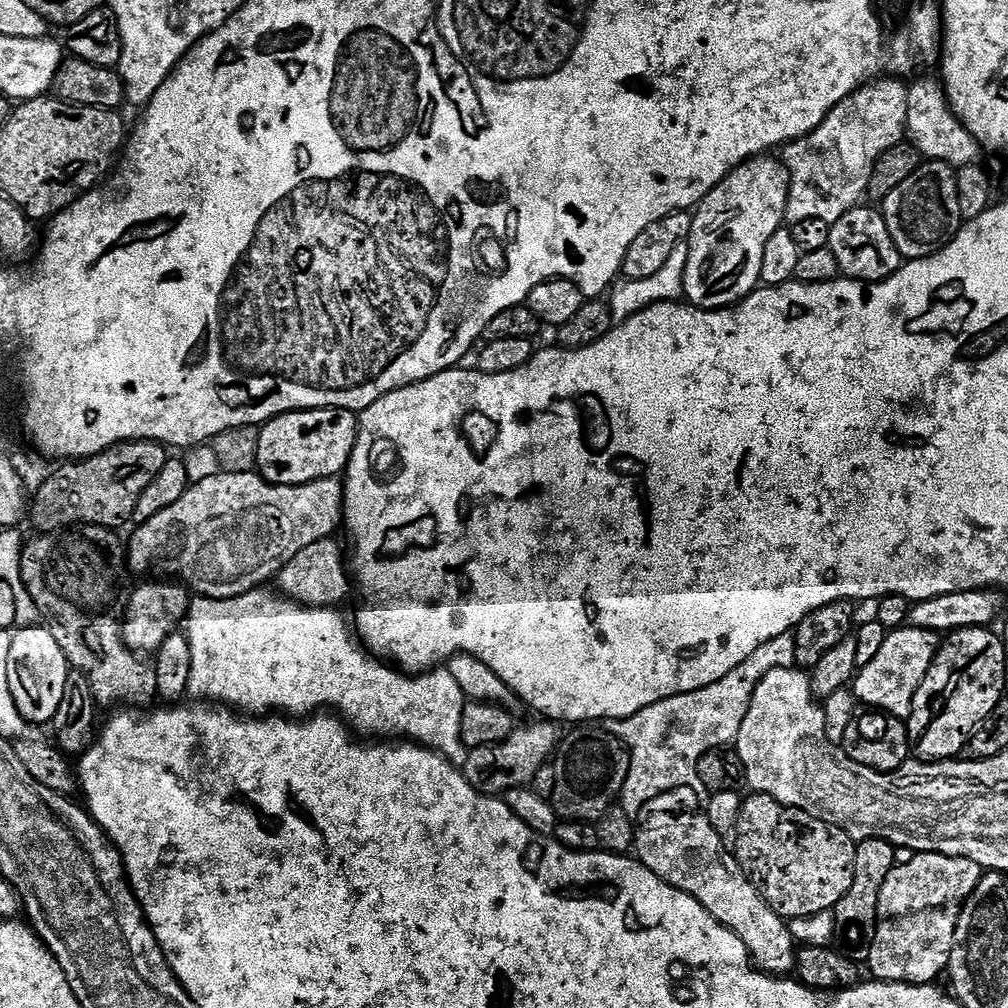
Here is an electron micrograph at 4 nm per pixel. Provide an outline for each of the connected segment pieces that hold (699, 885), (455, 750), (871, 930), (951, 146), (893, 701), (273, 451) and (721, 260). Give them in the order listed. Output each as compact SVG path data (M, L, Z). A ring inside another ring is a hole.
M675 788L662 793L648 803L635 829L635 859L649 868L658 878L662 878L662 882L693 896L719 924L738 934L738 938L742 938L746 946L748 955L752 957L753 965L759 971L767 972L769 976L787 977L795 969L798 944L792 939L784 917L779 916L761 898L758 889L748 881L747 874L740 868L735 855L725 847L724 841L715 832L707 817L700 813L702 808L700 798L702 798L700 792L689 788Z
M253 590L229 600L201 596L189 603L186 621L190 642L189 697L205 696L208 699L205 701L227 706L240 714L272 713L307 718L328 709L343 717L349 729L361 737L403 738L431 748L451 764L462 766L466 762L470 751L462 742L462 710L466 697L447 667L405 674L399 667L369 655L354 635L349 617L347 620L335 607L308 608L281 598L275 591L264 591L268 590Z
M891 839L861 840L856 845L856 860L854 866L854 878L850 890L836 903L835 935L852 948L866 950L872 944L876 933L876 919L878 918L878 898L882 894L882 882L890 874L890 870L896 867L895 850L897 845L890 842Z
M939 79L918 80L911 83L908 89L908 123L907 139L912 147L917 148L925 161L933 164L948 164L958 169L971 164L980 164L982 149L980 143L964 128L964 123L958 119L948 104L944 94L944 85Z
M903 626L889 631L882 650L878 651L866 667L857 671L854 677L855 699L869 709L886 712L890 716L907 721L915 692L922 685L922 680L930 670L941 645L941 637L930 630Z
M306 408L284 412L259 425L255 471L270 484L286 486L339 477L352 457L357 427L357 413L345 408Z
M765 154L738 166L695 209L687 238L688 261L684 267L684 296L693 308L730 308L756 291L762 274L766 242L785 223L788 205L788 174L775 155Z

